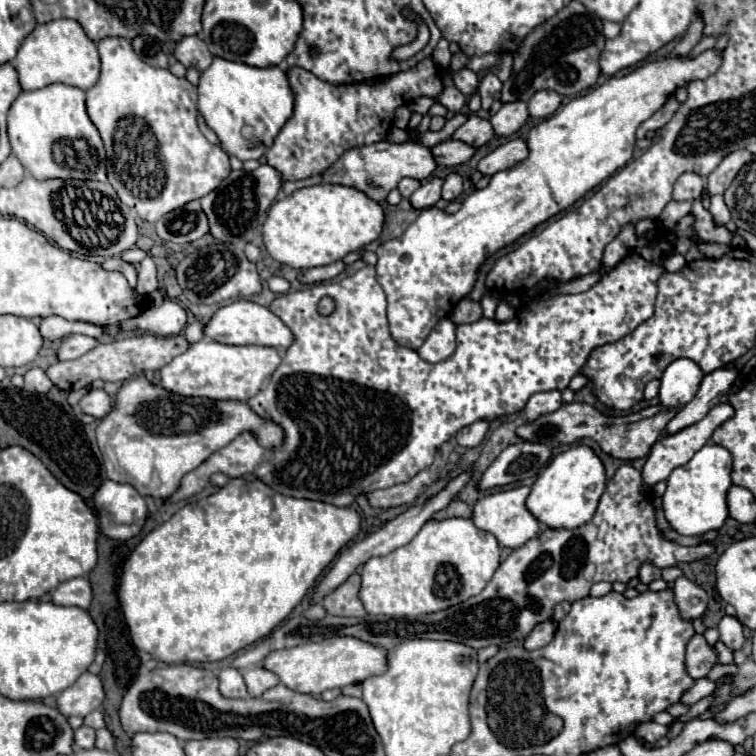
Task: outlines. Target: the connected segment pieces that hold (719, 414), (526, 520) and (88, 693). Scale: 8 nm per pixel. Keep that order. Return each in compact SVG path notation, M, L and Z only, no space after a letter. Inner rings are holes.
M721 401L721 403L715 405L699 423L689 425L689 427L685 427L683 431L679 431L679 433L675 433L675 435L663 435L663 437L651 447L651 451L649 451L649 455L647 455L647 461L645 461L645 467L643 467L643 481L645 481L645 485L653 487L653 485L659 483L659 481L667 481L669 473L671 473L675 467L685 465L685 463L695 455L695 451L699 451L705 443L709 443L713 431L715 431L719 425L723 425L725 421L729 421L731 417L733 417L733 407L731 407L727 401Z
M523 485L523 487L513 487L507 491L499 491L499 493L491 493L487 497L481 497L473 505L471 521L475 523L475 527L493 533L503 547L511 547L511 549L521 547L523 543L527 543L529 539L539 535L539 521L525 507L525 499L527 499L529 491L531 489Z
M85 671L71 687L59 693L57 709L67 717L69 715L85 717L87 713L99 709L103 699L105 699L105 691L99 675Z

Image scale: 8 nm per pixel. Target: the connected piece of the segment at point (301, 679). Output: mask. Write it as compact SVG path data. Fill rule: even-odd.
M331 637L317 643L303 643L291 649L273 651L263 667L275 671L283 685L293 691L321 695L327 689L341 689L351 683L363 683L371 675L381 675L387 671L387 649L375 647L373 643L363 643L355 637Z

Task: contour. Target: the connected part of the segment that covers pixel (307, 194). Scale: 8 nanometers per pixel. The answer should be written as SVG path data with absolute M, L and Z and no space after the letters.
M321 183L321 185L299 189L293 195L281 201L275 201L263 225L263 241L265 241L267 253L275 261L285 263L293 269L309 269L309 267L319 267L319 265L329 265L333 261L341 261L347 253L361 251L367 243L377 241L381 231L383 231L383 209L379 203L375 203L373 199L369 199L363 191L355 187Z

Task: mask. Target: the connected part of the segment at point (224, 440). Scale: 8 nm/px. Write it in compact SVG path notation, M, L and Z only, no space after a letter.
M135 375L135 379L125 381L117 389L111 411L95 429L107 477L129 483L137 487L141 495L155 499L171 497L179 489L183 475L197 469L211 453L247 431L255 435L261 447L283 445L283 429L279 423L255 415L247 403L183 397L151 383L145 375Z

